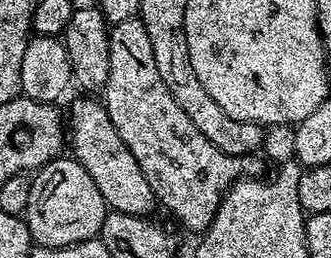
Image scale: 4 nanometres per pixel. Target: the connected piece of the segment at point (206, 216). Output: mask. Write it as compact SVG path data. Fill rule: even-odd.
M139 16L111 25L108 37L110 78L106 78L102 89L102 103L110 114L110 122L114 122L118 134L122 134L122 142L130 146L130 154L134 154L138 166L142 166L142 174L146 174L146 182L150 182L150 190L154 190L157 205L165 208L182 227L189 228L195 234L203 233L223 202L225 192L238 180L261 175L257 157L231 156L218 150L218 146L214 146L214 142L210 142L210 138L206 138L206 134L202 134L194 122L190 122L186 110L178 106L174 94L170 94L166 82L162 82L162 74L158 74L154 50L150 47L150 34L146 34L146 26Z

